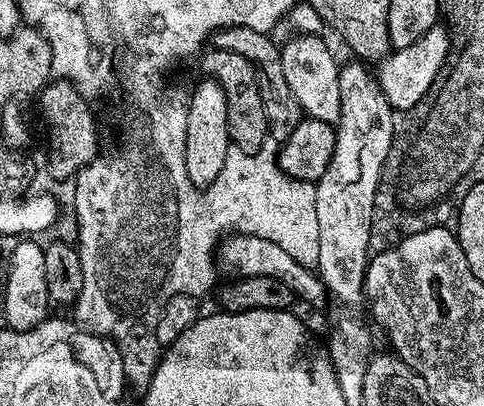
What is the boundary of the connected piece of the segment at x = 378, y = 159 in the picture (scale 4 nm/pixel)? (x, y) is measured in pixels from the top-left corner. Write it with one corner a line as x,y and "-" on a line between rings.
352,60
349,66
340,66
340,121
335,127
336,147
332,153
326,172
315,182
318,212
318,262
315,269
327,293
337,298
344,306
358,306
365,303
364,274
370,261
371,208
375,204
375,194
379,192
380,177
390,150
397,119
386,96
380,91
375,77
362,67
359,61

